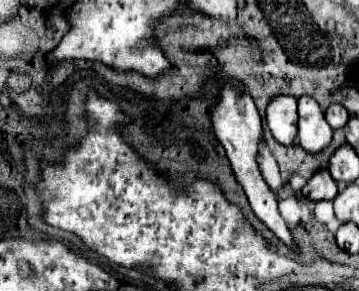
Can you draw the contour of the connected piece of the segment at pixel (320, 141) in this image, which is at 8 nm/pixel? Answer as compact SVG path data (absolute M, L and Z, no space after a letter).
M301 96L299 98L299 134L297 134L301 148L307 154L315 156L329 146L331 138L333 138L333 128L327 124L325 112L321 110L321 106L313 98Z

